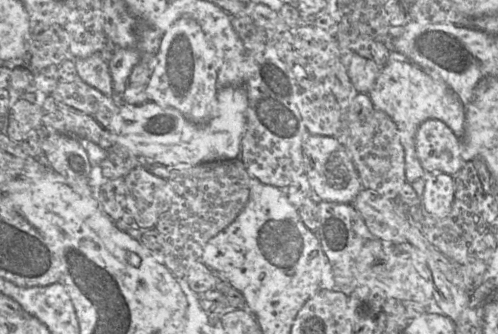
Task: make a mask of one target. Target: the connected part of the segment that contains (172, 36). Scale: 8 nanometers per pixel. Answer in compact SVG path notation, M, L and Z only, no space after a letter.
M179 18L162 34L146 86L149 100L160 106L176 108L194 123L203 123L214 109L218 90L215 49L194 19Z

